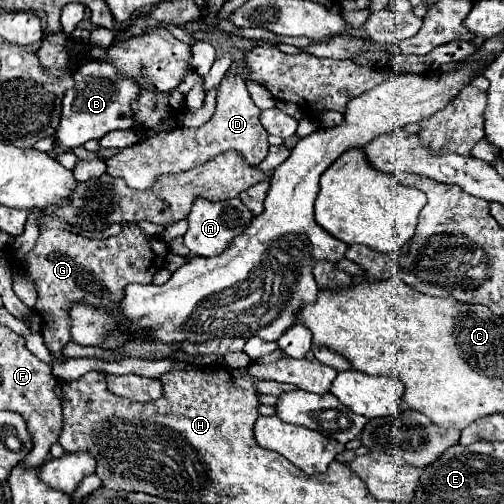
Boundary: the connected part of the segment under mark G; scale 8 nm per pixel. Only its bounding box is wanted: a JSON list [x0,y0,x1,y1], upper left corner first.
[21,224,165,364]

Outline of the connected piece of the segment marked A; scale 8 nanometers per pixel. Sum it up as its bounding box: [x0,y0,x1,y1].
[183,198,253,256]

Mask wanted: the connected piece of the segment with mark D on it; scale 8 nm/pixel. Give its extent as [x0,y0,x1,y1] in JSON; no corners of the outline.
[105,74,267,190]

